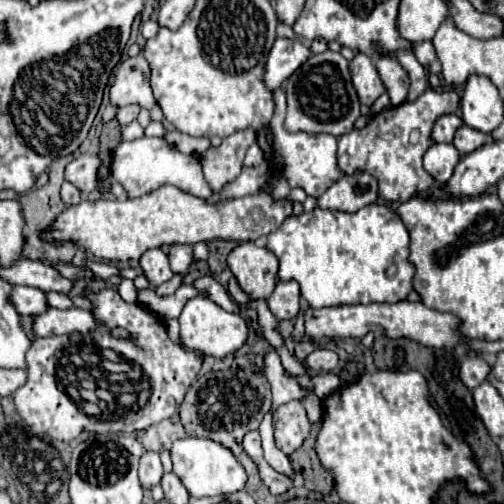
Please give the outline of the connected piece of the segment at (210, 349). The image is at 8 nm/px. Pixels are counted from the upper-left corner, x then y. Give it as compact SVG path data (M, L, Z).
M192 298L186 302L180 318L180 340L188 350L196 350L204 356L228 356L232 352L236 352L248 336L248 324L240 314L232 314L222 310L216 302L212 302L210 298Z

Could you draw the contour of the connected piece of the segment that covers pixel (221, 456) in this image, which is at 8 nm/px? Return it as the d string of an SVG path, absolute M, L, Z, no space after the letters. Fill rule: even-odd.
M182 438L172 444L170 450L172 462L174 462L174 474L184 482L186 490L194 498L204 496L220 496L220 494L232 494L244 488L246 484L246 472L234 458L234 454L224 448L222 444L208 440L208 438Z

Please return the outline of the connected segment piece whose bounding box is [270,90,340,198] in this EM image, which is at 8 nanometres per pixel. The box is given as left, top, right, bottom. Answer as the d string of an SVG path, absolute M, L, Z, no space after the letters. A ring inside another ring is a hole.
M274 90L276 110L270 122L270 132L274 136L273 167L282 172L284 180L290 188L302 188L308 196L318 198L330 184L340 178L338 162L336 162L336 138L330 134L306 134L306 132L288 132L284 130L284 116L286 116L286 96L282 90Z

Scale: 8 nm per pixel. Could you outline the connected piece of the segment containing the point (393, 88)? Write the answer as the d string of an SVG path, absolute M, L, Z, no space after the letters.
M380 56L376 60L376 68L378 68L378 74L380 74L384 86L386 86L392 106L402 104L408 96L410 80L408 80L408 74L404 72L404 68L400 66L400 62L392 56Z

